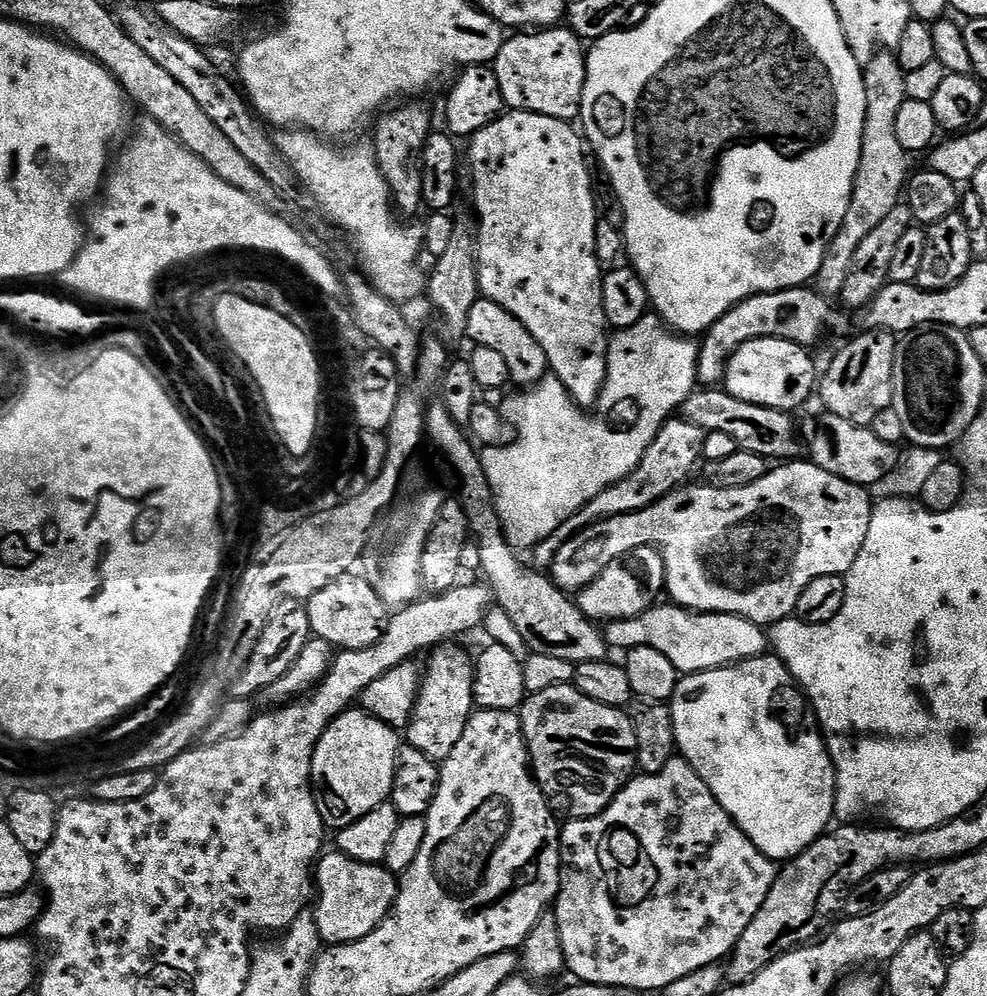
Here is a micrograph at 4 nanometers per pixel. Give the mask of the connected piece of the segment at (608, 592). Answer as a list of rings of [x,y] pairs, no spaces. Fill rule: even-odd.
[[[651,546],[635,548],[630,550],[630,554],[622,554],[622,558],[610,562],[610,566],[606,566],[606,570],[602,570],[594,582],[580,589],[575,602],[582,614],[589,616],[593,622],[625,620],[653,607],[661,599],[665,588],[663,556]]]

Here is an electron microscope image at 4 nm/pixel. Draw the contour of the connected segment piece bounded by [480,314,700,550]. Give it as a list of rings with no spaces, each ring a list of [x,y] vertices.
[[[646,314],[638,322],[634,322],[634,326],[629,328],[621,328],[611,333],[608,342],[608,373],[606,374],[606,382],[604,389],[600,392],[600,400],[595,406],[595,414],[589,414],[587,411],[580,410],[574,413],[574,405],[568,395],[568,392],[562,386],[562,382],[558,379],[552,378],[547,381],[548,388],[556,395],[556,400],[552,396],[548,396],[543,400],[544,387],[543,383],[534,384],[525,387],[517,396],[509,395],[504,401],[502,407],[502,415],[509,425],[514,429],[514,439],[505,444],[504,447],[493,448],[485,447],[480,452],[480,461],[486,470],[486,478],[490,478],[490,486],[492,493],[496,499],[496,509],[500,515],[500,521],[504,527],[504,537],[508,539],[509,544],[517,550],[535,549],[536,545],[540,543],[541,539],[546,536],[551,536],[565,520],[573,519],[579,513],[584,505],[589,504],[595,496],[602,490],[606,490],[610,485],[617,484],[621,478],[626,474],[630,474],[638,466],[638,462],[642,462],[642,458],[646,454],[646,450],[654,442],[654,438],[660,433],[660,427],[664,425],[667,420],[673,415],[672,412],[679,409],[686,402],[686,398],[697,387],[698,381],[696,378],[696,367],[698,366],[698,354],[700,349],[695,339],[689,338],[684,334],[674,334],[672,329],[655,314]]]

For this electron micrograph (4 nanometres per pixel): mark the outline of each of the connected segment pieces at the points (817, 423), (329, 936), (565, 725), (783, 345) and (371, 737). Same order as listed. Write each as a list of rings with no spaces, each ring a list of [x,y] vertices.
[[[820,414],[817,420],[802,424],[802,444],[811,463],[846,482],[861,486],[870,486],[878,482],[878,478],[886,478],[886,474],[894,470],[901,458],[897,445],[882,442],[882,438],[878,438],[871,427],[863,428],[854,422],[846,422],[846,418],[827,414]]]
[[[339,850],[331,851],[325,851],[314,868],[314,888],[318,893],[314,915],[321,941],[335,946],[366,938],[387,918],[396,902],[398,880],[383,864],[358,862]]]
[[[572,684],[550,686],[550,690],[531,693],[520,705],[518,715],[528,744],[531,771],[557,817],[584,820],[596,816],[620,793],[637,767],[631,715],[619,708],[602,706],[602,702],[594,702],[594,698],[586,698],[586,694]]]
[[[773,336],[746,342],[730,358],[722,381],[723,391],[754,406],[770,406],[774,410],[795,413],[795,408],[802,407],[811,396],[813,399],[818,388],[818,368],[816,372],[816,364],[808,352],[811,351],[803,344]]]
[[[349,710],[343,712],[337,720],[332,721],[316,743],[312,759],[312,790],[316,793],[316,805],[325,825],[329,829],[339,830],[350,826],[350,822],[358,822],[374,806],[385,803],[391,797],[394,770],[396,769],[396,751],[400,749],[401,741],[396,740],[397,729],[383,724],[369,712]]]

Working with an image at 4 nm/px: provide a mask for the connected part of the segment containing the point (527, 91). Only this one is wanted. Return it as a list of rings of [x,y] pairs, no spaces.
[[[567,26],[512,34],[498,50],[494,67],[502,98],[513,112],[546,114],[569,122],[580,114],[586,82],[586,48],[579,36]]]

